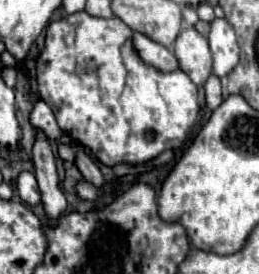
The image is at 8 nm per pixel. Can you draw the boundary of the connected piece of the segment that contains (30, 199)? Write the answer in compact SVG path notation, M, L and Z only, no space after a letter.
M31 171L19 173L19 177L17 177L17 193L19 193L21 201L31 205L31 207L35 207L41 201L39 185L37 185L37 179L35 179L35 175Z

